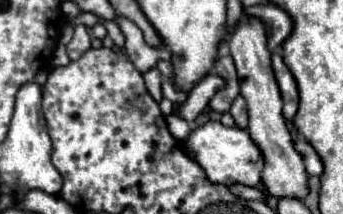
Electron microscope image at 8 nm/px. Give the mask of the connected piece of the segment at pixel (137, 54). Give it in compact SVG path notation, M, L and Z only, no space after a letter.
M117 16L115 22L117 22L117 26L121 28L121 32L123 32L123 36L125 36L125 52L127 52L129 60L135 64L135 68L137 68L139 72L145 72L145 70L153 68L159 58L163 58L163 60L169 60L169 58L171 58L169 50L149 46L149 44L143 40L141 30L139 30L131 20L127 20L127 18L123 18L123 16Z

